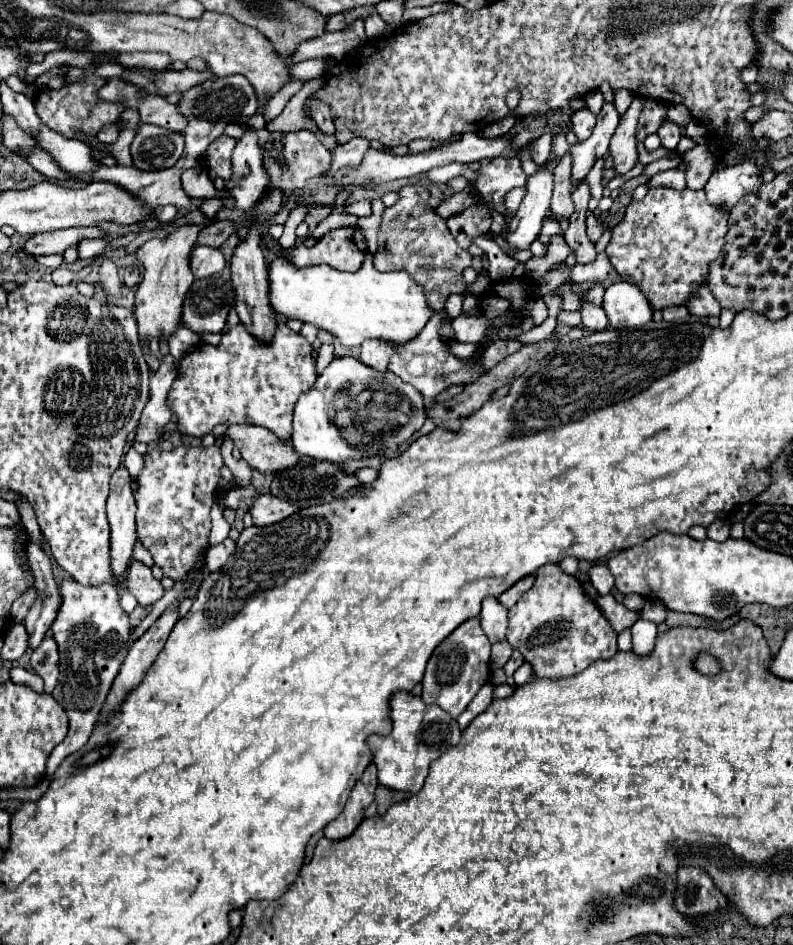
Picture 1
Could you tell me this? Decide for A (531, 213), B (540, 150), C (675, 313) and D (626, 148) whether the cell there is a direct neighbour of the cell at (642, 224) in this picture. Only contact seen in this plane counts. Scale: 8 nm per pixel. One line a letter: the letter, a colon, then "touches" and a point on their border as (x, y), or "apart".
A: apart
B: apart
C: touches (672, 306)
D: apart

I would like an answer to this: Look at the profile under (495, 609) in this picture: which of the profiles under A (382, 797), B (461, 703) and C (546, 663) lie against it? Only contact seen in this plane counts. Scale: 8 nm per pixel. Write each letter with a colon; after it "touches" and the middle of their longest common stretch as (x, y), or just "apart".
A: apart
B: touches (483, 630)
C: touches (507, 624)

